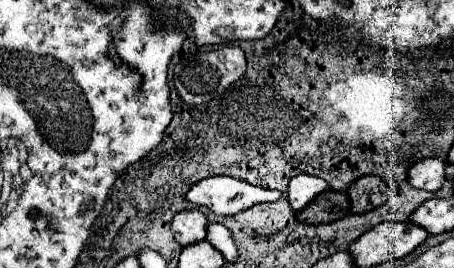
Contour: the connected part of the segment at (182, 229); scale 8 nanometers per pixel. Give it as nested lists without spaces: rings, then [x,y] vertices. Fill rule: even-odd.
[[[187,209],[175,213],[171,221],[171,231],[175,235],[175,241],[181,247],[187,247],[191,243],[203,241],[207,235],[207,217],[197,209]]]

